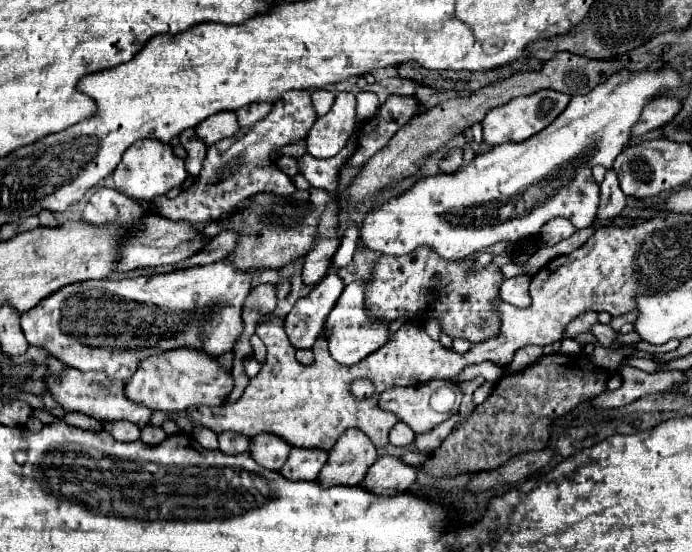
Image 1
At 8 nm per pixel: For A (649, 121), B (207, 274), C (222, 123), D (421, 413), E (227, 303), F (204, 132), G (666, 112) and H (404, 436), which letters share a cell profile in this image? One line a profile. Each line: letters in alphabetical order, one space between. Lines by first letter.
A G
B E
C F
D
H

